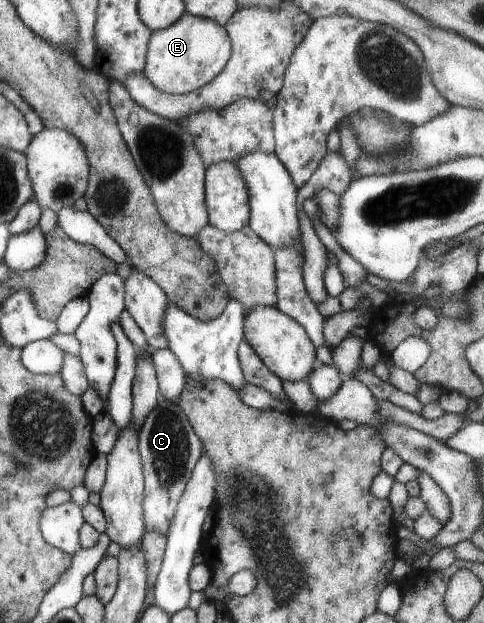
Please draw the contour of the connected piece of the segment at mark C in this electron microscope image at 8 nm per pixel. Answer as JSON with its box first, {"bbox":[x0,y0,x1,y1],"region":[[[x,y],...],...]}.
{"bbox":[138,397,203,534],"region":[[[159,397],[153,410],[145,416],[138,430],[138,452],[143,477],[143,524],[147,532],[166,534],[175,514],[175,506],[183,494],[195,463],[203,451],[203,444],[193,432],[187,416],[177,402]]]}

